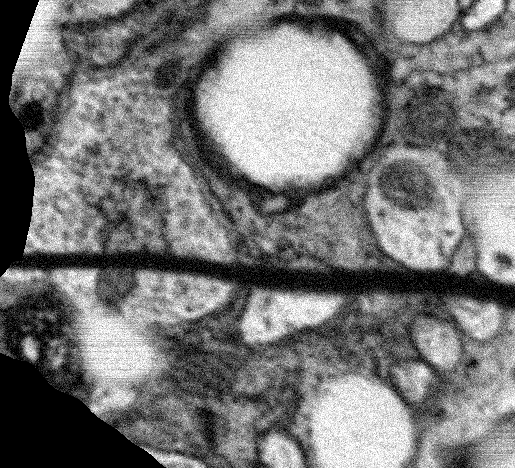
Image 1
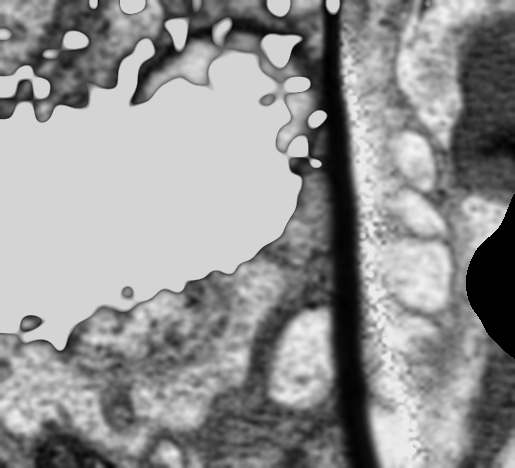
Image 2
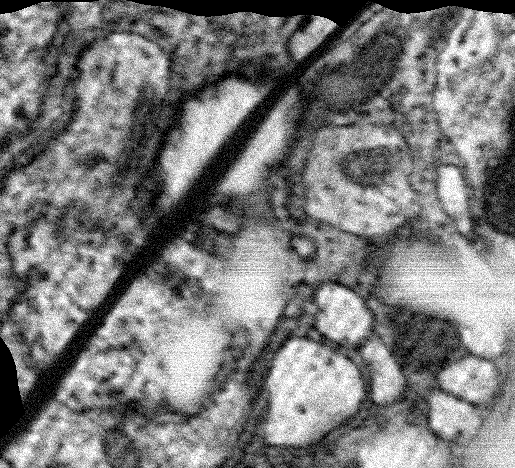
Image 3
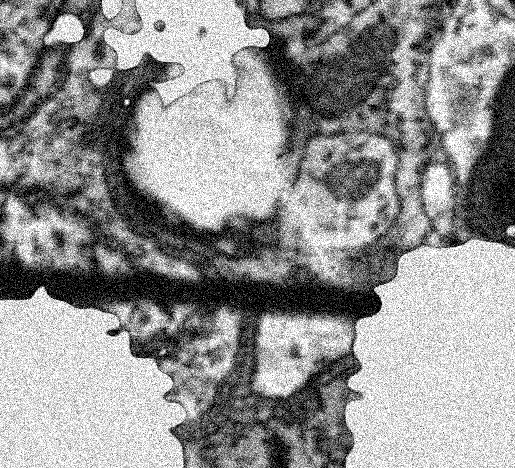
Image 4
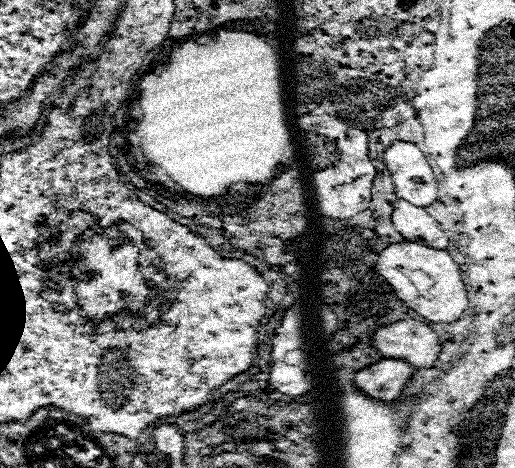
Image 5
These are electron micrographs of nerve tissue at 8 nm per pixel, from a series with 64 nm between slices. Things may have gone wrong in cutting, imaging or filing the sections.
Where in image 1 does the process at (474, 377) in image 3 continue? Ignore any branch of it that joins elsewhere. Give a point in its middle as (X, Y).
(438, 343)

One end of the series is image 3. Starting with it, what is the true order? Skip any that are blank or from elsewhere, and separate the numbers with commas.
3, 4, 2, 5, 1

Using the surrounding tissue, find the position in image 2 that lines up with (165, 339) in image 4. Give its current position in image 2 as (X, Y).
(172, 365)

